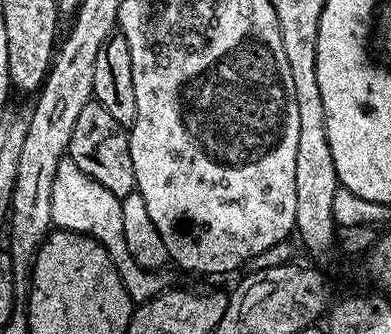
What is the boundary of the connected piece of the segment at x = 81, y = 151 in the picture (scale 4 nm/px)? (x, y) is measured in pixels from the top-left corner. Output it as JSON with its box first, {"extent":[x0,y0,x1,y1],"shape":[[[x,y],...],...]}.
{"extent":[67,100,137,199],"shape":[[[94,100],[85,105],[83,112],[79,112],[79,120],[75,120],[75,132],[71,132],[67,154],[75,164],[79,164],[79,168],[83,168],[83,172],[87,172],[87,176],[91,176],[91,180],[99,180],[99,184],[103,184],[103,188],[107,188],[107,192],[111,192],[116,198],[122,199],[126,194],[134,193],[137,181],[131,164],[126,127],[121,126],[119,120],[115,120],[115,116],[111,116],[111,112],[103,108],[103,104]]]}

